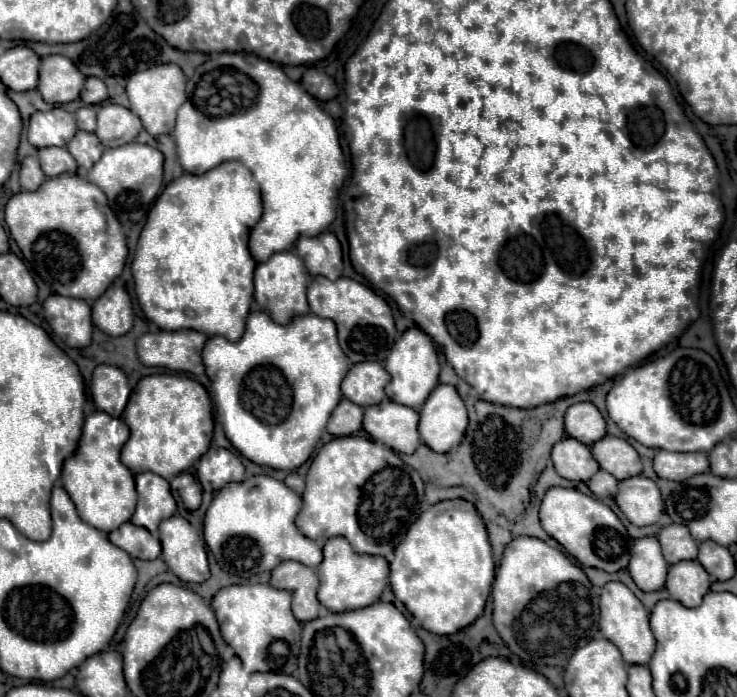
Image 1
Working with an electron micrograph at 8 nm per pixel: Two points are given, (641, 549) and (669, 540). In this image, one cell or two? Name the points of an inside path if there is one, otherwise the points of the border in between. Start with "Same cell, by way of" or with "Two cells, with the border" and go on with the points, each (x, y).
Two cells, with the border (657, 536), (657, 539), (659, 540), (659, 547), (661, 547), (662, 554), (664, 555), (664, 558), (666, 559), (666, 562), (669, 565)

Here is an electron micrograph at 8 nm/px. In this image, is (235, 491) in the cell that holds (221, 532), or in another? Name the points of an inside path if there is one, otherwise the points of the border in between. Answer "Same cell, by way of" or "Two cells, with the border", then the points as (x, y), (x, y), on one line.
Same cell, by way of (230, 512)

